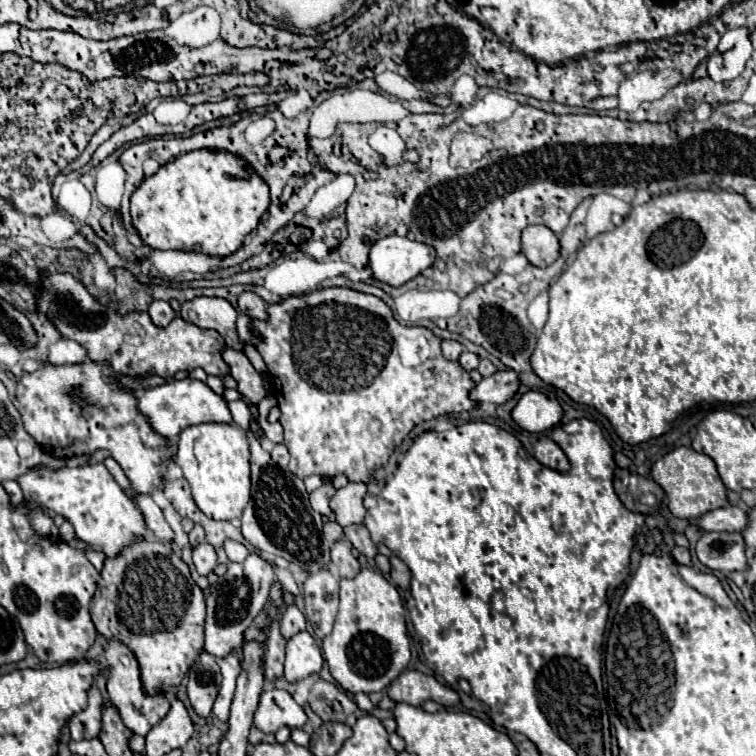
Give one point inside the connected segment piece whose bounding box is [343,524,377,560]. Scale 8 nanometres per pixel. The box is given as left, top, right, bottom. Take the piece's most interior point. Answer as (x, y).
(357, 534)

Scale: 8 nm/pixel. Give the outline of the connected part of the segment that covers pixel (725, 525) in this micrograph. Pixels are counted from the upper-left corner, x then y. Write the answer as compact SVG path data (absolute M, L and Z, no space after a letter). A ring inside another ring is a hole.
M725 506L695 520L701 532L741 532L747 526L747 512L741 506Z

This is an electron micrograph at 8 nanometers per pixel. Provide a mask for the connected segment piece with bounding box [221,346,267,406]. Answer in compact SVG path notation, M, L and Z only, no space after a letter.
M225 346L221 350L223 360L229 366L229 374L237 380L237 392L241 394L243 402L249 406L257 406L259 400L265 398L265 388L261 382L259 372L253 368L253 364L249 362L249 358L245 356L243 350L235 350L231 346Z

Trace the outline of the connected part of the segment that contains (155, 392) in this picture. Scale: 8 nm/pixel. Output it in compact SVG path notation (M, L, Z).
M193 378L173 380L173 382L167 382L163 386L141 390L137 394L139 394L137 396L139 410L149 418L151 426L155 428L155 432L159 432L165 438L175 438L187 426L195 426L195 424L203 424L203 422L225 422L225 424L233 424L231 410L227 406L227 402L223 400L223 396L215 394L201 380L193 380Z

